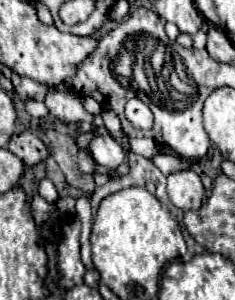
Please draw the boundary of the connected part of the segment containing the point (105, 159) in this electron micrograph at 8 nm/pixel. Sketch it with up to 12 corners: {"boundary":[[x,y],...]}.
{"boundary":[[110,134],[90,142],[92,158],[106,168],[126,160],[122,146]]}

